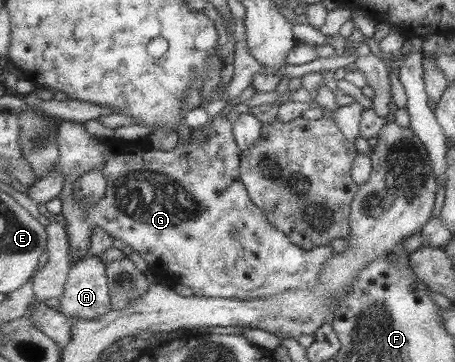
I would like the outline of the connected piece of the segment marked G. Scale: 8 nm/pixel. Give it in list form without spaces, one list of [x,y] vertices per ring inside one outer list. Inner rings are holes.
[[[217,115],[217,117],[210,122],[210,126],[206,129],[206,132],[201,139],[197,138],[197,136],[191,136],[190,134],[189,141],[182,145],[179,144],[175,149],[169,151],[139,151],[139,153],[127,153],[127,155],[121,155],[121,153],[115,153],[115,151],[113,151],[111,155],[107,155],[107,149],[103,149],[105,145],[99,145],[99,147],[101,147],[101,149],[99,149],[99,155],[101,155],[101,157],[97,157],[97,151],[91,153],[93,145],[97,145],[99,139],[96,136],[91,137],[91,133],[87,131],[87,127],[85,127],[83,122],[64,120],[60,124],[59,130],[58,141],[60,143],[61,157],[57,160],[53,172],[62,173],[63,175],[66,175],[67,178],[64,191],[62,191],[60,198],[64,202],[63,214],[68,221],[68,227],[66,230],[70,237],[71,252],[76,256],[79,254],[87,255],[92,238],[92,227],[97,225],[106,229],[113,238],[121,239],[125,245],[129,245],[134,251],[136,251],[140,257],[147,262],[149,270],[154,274],[165,273],[171,275],[171,277],[175,277],[178,284],[186,285],[188,288],[191,288],[194,296],[257,301],[273,299],[273,297],[279,295],[279,293],[297,290],[313,291],[313,289],[317,289],[317,285],[319,285],[319,281],[321,281],[321,271],[325,271],[327,261],[331,261],[330,257],[337,254],[331,244],[317,246],[315,249],[310,250],[306,250],[300,245],[297,245],[284,231],[277,229],[276,225],[273,225],[268,218],[268,214],[266,214],[264,210],[252,200],[248,189],[242,181],[242,175],[240,172],[242,149],[236,140],[234,123],[231,123],[231,121],[225,116]],[[94,169],[98,169],[98,171],[104,173],[107,178],[108,188],[106,194],[96,203],[96,205],[78,202],[75,197],[76,181],[78,181],[82,175],[90,173],[90,171],[93,171]]]

